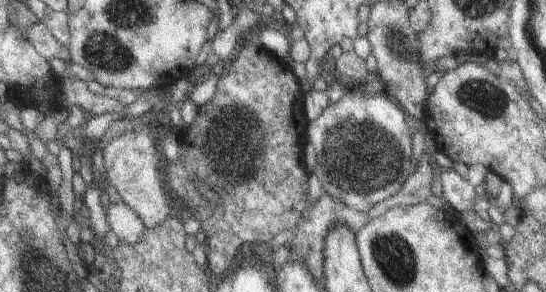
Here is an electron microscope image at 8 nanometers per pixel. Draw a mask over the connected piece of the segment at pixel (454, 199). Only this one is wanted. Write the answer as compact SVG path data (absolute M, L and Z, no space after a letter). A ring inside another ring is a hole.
M439 166L438 169L440 170L440 181L442 181L442 199L446 200L452 208L455 208L460 212L477 208L478 199L476 191L474 190L475 187L465 177L462 177L458 172L454 171L454 169L442 171Z

